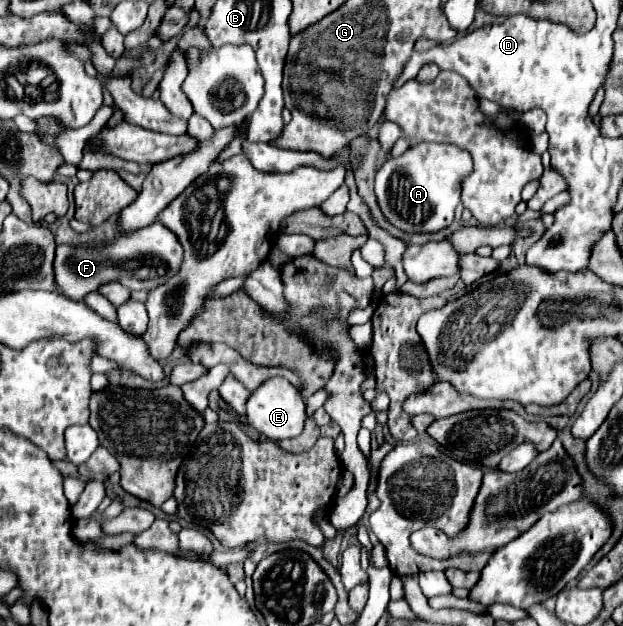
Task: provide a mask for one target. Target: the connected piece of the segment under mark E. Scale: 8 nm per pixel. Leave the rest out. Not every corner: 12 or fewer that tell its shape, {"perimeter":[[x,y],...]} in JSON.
{"perimeter":[[284,378],[248,400],[248,424],[272,442],[304,430],[306,402]]}

